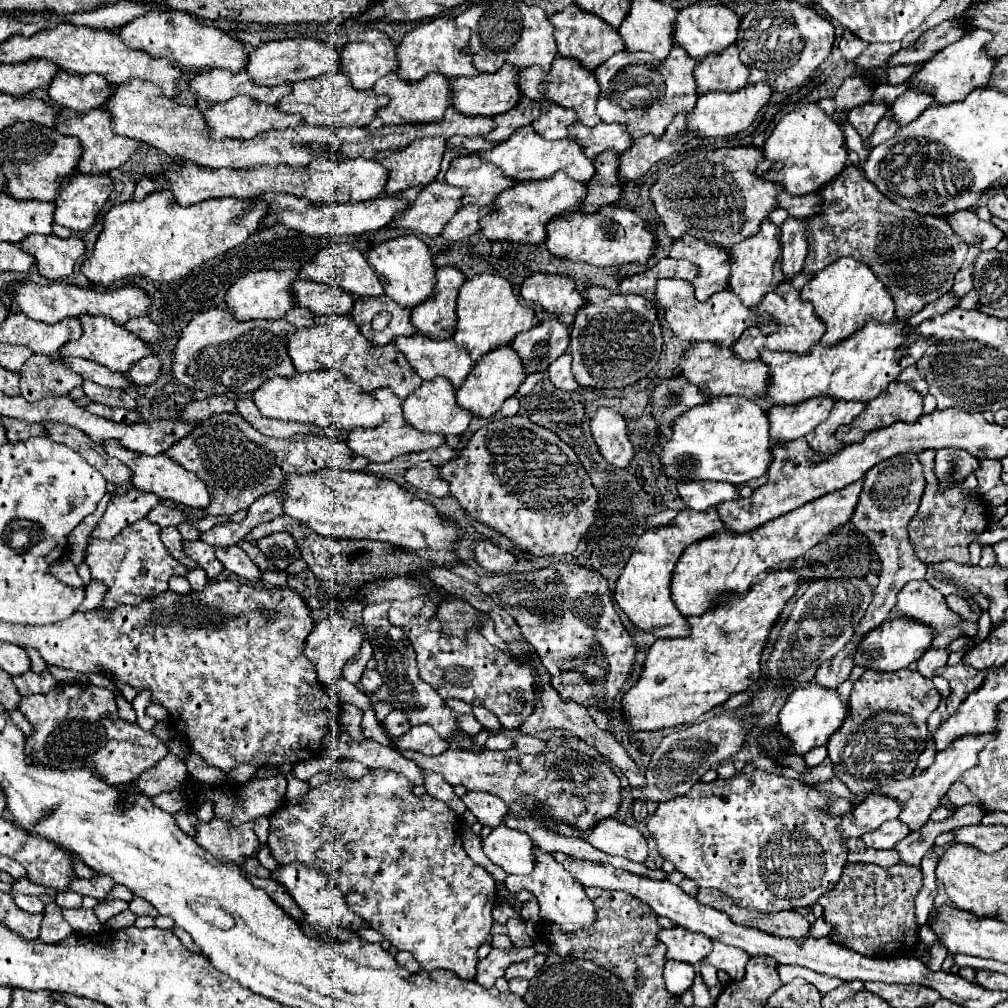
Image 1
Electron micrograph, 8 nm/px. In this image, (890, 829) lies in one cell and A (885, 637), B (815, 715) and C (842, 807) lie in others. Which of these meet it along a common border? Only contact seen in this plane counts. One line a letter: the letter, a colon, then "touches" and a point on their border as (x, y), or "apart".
A: apart
B: apart
C: apart

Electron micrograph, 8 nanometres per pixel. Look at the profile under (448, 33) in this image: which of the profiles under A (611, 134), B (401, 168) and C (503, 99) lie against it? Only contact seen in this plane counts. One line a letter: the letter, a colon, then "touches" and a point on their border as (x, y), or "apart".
A: apart
B: apart
C: touches (463, 76)

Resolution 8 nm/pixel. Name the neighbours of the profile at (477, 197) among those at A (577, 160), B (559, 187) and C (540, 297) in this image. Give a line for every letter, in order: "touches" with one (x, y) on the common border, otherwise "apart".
A: touches (495, 165)
B: touches (501, 192)
C: apart

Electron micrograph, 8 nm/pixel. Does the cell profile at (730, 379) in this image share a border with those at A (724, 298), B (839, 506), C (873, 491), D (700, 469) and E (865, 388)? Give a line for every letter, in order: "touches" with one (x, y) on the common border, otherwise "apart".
A: touches (712, 342)
B: apart
C: apart
D: touches (730, 395)
E: touches (768, 374)

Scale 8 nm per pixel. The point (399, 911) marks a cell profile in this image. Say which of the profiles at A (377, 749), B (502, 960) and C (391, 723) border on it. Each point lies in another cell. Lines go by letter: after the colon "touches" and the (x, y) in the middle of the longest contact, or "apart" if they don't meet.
A: touches (395, 771)
B: touches (476, 970)
C: apart

